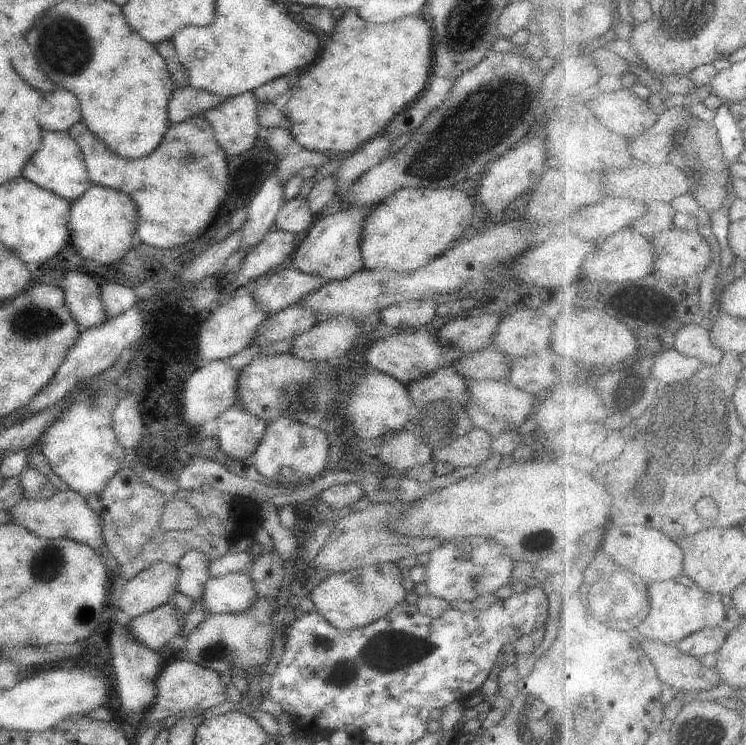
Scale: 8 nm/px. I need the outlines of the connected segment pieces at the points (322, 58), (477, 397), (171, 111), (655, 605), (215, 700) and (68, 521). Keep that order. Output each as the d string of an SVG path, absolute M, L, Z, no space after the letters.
M346 10L344 18L338 18L334 24L334 32L332 32L332 42L328 46L322 48L322 54L318 56L318 60L298 78L296 86L290 88L288 92L289 100L286 102L288 114L286 114L285 128L292 132L294 141L300 148L311 151L322 152L331 157L344 156L358 150L364 142L374 140L378 136L385 134L385 130L392 122L392 118L400 112L404 112L407 107L422 94L422 90L426 88L430 75L432 74L432 38L434 34L432 28L426 24L426 20L416 18L416 16L406 16L406 18L398 18L394 22L388 23L372 23L363 20L354 10Z
M484 380L469 381L468 400L462 405L471 424L475 429L481 429L490 435L503 433L504 431L518 430L518 427L530 418L536 400L534 392L515 388L507 381Z
M188 86L176 87L168 101L168 118L171 124L180 124L184 120L200 117L203 112L216 108L224 102L223 96L201 91Z
M674 578L668 582L654 582L650 586L652 594L652 612L644 624L640 624L640 632L650 640L662 640L666 644L680 645L682 640L689 638L705 629L721 627L727 619L728 606L722 600L722 594L710 594L702 590L692 578Z
M176 660L176 662L163 664L162 672L156 680L156 698L150 710L144 714L142 724L154 724L154 722L160 722L163 718L180 714L180 712L208 710L226 702L228 684L221 682L221 676L222 674L218 674L216 670L210 670L206 666L200 666L191 661Z
M58 491L48 499L21 499L10 511L11 523L24 526L33 534L44 539L69 539L91 548L106 548L106 540L102 536L102 518L96 514L86 498L75 491Z

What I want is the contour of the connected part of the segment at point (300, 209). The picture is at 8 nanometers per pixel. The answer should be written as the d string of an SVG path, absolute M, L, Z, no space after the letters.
M298 195L283 203L276 220L274 220L274 228L295 235L298 232L306 232L313 224L312 215L308 199Z

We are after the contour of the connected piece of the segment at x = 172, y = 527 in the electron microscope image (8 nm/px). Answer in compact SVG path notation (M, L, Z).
M177 497L166 503L158 528L162 528L164 532L184 531L192 529L198 522L198 510L184 498Z

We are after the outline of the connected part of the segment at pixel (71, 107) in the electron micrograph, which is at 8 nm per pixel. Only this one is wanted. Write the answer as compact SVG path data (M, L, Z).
M56 89L44 95L50 106L50 114L44 114L40 122L46 131L68 132L74 124L82 120L80 102L74 93L64 89Z

